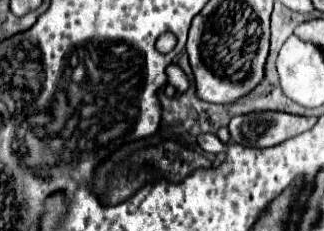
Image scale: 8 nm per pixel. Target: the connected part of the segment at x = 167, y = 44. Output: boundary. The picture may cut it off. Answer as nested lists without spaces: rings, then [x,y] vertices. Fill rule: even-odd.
[[[166,32],[158,38],[156,48],[159,52],[166,54],[175,47],[176,43],[176,37],[172,33]]]

